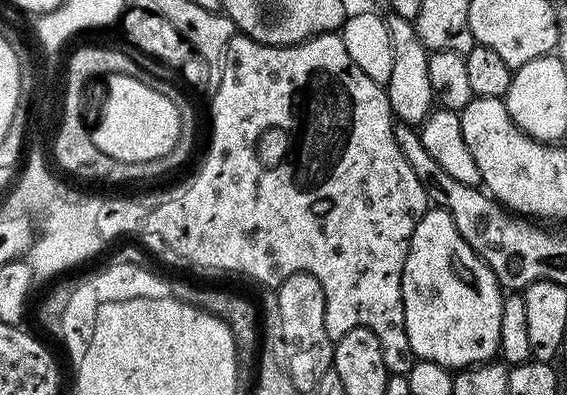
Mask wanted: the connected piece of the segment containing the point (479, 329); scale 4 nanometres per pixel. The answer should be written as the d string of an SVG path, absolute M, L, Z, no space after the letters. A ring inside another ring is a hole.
M429 207L408 239L408 257L402 274L402 302L406 338L410 338L410 346L419 359L449 370L463 370L487 364L499 353L504 305L502 289L490 266L486 266L470 246L466 246L462 234L458 234L458 226L454 226L454 218L450 218L446 210Z

